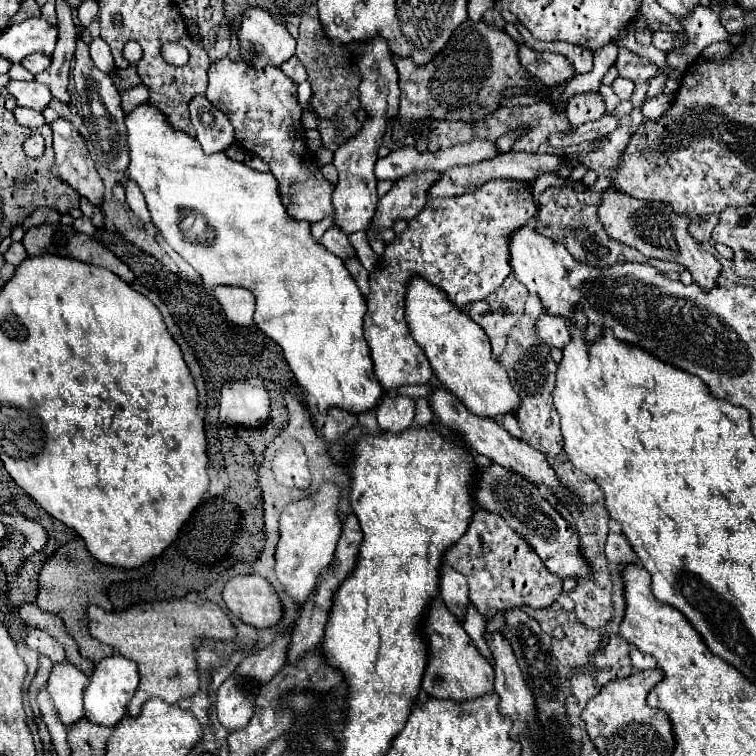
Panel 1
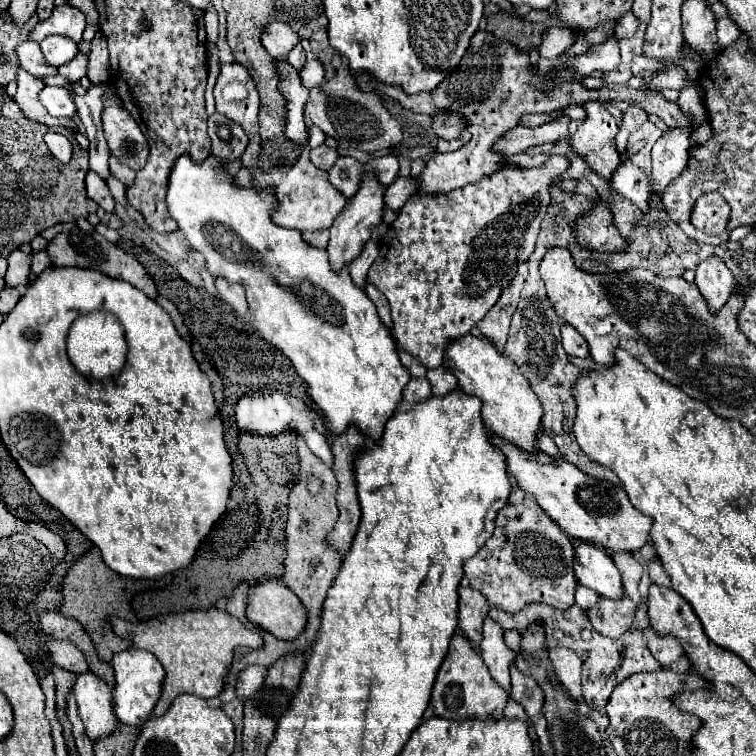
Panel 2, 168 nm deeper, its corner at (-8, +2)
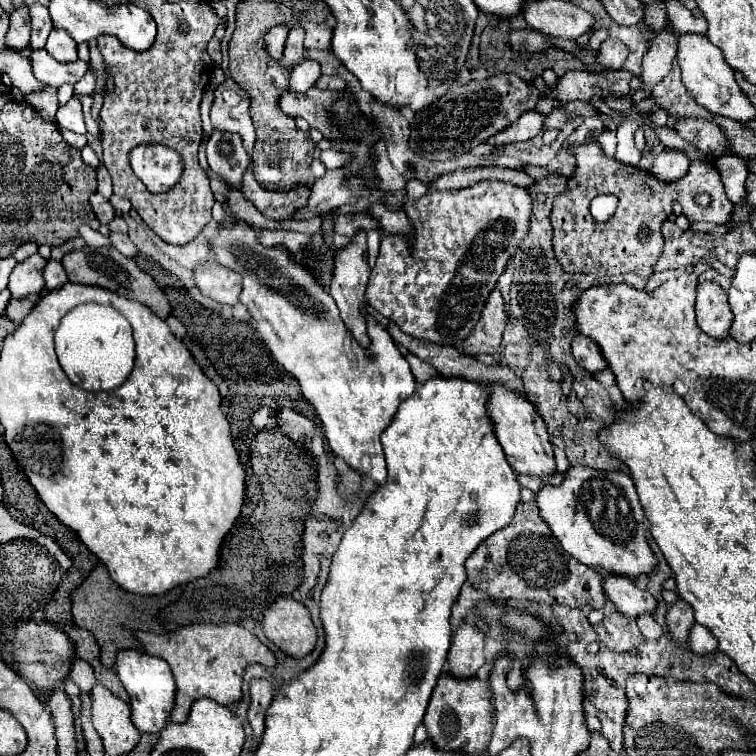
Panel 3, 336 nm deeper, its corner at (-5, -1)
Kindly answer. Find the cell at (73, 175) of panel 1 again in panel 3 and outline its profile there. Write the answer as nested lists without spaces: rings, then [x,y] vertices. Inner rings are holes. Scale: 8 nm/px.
[[[95,192],[95,194],[89,198],[89,204],[91,204],[91,208],[93,208],[93,212],[97,214],[97,218],[99,218],[101,224],[107,224],[107,222],[113,220],[113,216],[115,216],[115,208],[113,208],[111,202],[105,200],[101,194]]]

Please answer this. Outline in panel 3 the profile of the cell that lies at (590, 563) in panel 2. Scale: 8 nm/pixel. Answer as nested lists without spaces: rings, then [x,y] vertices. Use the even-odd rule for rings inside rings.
[[[603,574],[603,592],[615,610],[625,616],[635,618],[641,612],[653,612],[657,606],[649,592],[639,590],[635,582],[631,578],[623,578],[623,574]]]

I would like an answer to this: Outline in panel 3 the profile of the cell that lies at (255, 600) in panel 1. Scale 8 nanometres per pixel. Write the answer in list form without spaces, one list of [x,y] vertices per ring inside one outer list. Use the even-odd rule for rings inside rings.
[[[279,596],[263,612],[261,628],[265,636],[291,658],[307,656],[317,642],[317,630],[309,610],[293,596]]]

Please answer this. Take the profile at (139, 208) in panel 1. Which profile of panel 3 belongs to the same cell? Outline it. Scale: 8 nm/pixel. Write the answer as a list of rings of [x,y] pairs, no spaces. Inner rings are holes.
[[[137,146],[131,150],[129,162],[135,176],[151,192],[169,190],[177,182],[177,178],[181,178],[181,170],[183,170],[181,156],[171,148],[159,150],[155,146],[151,148]]]

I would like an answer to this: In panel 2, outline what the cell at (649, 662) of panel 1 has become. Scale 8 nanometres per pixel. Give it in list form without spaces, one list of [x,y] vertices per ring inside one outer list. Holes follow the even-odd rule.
[[[654,635],[650,641],[648,641],[648,647],[650,647],[650,653],[664,665],[668,667],[672,661],[676,661],[684,649],[682,645],[676,641],[676,637],[672,635]]]

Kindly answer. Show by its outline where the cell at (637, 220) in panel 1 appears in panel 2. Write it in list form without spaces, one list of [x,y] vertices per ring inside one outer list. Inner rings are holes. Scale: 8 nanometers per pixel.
[[[710,257],[696,269],[696,285],[712,313],[720,311],[734,291],[734,277],[722,259]]]

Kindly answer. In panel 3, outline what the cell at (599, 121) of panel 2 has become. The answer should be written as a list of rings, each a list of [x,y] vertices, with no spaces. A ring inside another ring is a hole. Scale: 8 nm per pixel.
[[[599,142],[573,144],[571,150],[577,160],[577,170],[569,178],[569,190],[563,196],[557,196],[551,212],[551,224],[555,230],[553,250],[567,272],[587,272],[597,278],[635,272],[649,278],[651,264],[663,250],[661,222],[671,214],[673,200],[681,202],[689,220],[725,224],[733,212],[733,204],[725,196],[719,172],[707,164],[691,164],[683,178],[661,182],[651,172],[637,172],[637,168],[609,158]],[[599,194],[613,194],[619,198],[617,212],[607,222],[595,222],[589,214],[589,204]],[[697,194],[709,194],[711,204],[697,204]],[[643,228],[649,228],[649,238],[645,242],[639,238]]]

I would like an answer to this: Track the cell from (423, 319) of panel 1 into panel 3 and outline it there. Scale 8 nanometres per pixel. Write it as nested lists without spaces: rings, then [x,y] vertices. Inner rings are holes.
[[[487,384],[489,388],[489,400],[487,400],[487,416],[493,422],[495,436],[507,456],[509,466],[519,474],[529,476],[549,476],[555,472],[555,460],[553,460],[553,446],[547,436],[547,426],[543,418],[539,416],[537,408],[519,392],[509,390],[503,384]]]

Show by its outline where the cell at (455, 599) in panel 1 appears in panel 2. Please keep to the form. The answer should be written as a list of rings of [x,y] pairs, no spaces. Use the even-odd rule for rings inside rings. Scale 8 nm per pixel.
[[[460,587],[460,601],[458,601],[458,629],[460,633],[480,651],[482,639],[482,623],[488,613],[488,601],[474,591],[472,587]]]

